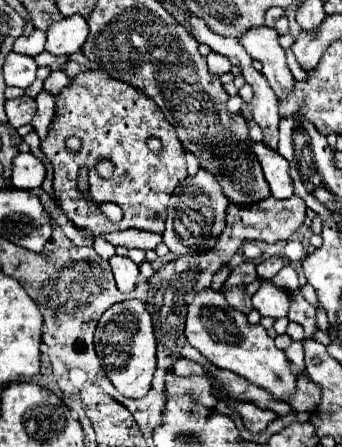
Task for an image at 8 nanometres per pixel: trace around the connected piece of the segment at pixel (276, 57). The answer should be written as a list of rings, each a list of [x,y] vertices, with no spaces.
[[[258,27],[250,29],[240,37],[240,43],[244,49],[254,57],[260,59],[264,69],[262,75],[270,81],[270,87],[278,95],[280,101],[286,101],[286,97],[294,91],[294,77],[286,65],[286,53],[278,45],[278,33],[270,27]]]

